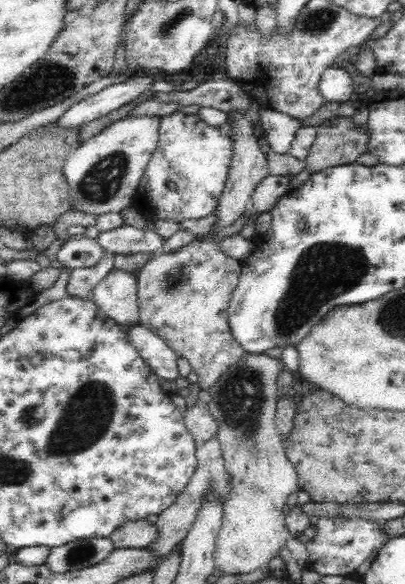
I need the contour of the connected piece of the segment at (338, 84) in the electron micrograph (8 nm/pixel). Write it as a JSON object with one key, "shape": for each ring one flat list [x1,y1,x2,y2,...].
{"shape":[[327,68,317,84,317,92,327,104,349,102,353,90,353,80,343,68]]}

